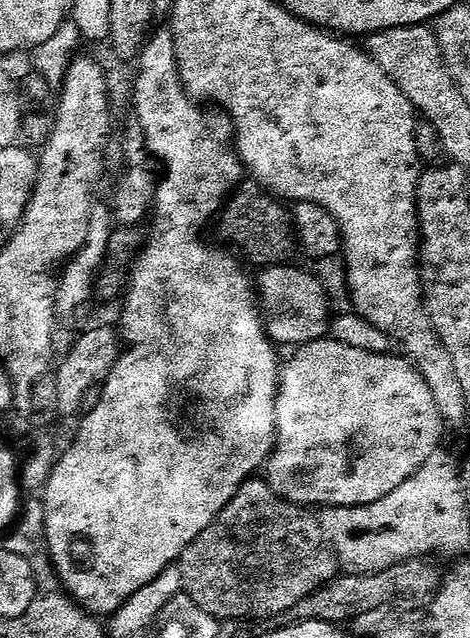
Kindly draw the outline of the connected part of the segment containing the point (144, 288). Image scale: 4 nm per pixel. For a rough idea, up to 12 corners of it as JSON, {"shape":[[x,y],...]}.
{"shape":[[137,60],[165,165],[123,352],[45,484],[108,618],[268,462],[279,365],[242,262],[229,115]]}

